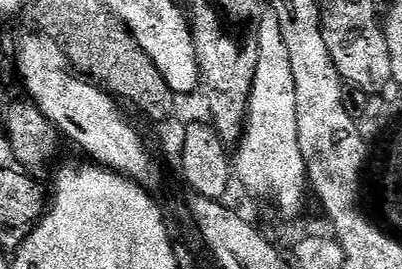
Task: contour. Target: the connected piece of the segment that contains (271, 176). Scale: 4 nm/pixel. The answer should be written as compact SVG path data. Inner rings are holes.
M283 66L283 70L275 70L275 74L283 74L283 78L279 78L279 86L252 86L251 88L242 137L237 142L239 147L235 152L233 150L233 174L238 185L240 182L253 197L275 202L281 217L295 218L303 210L303 188L305 190L308 185L307 165L301 156L301 144L297 136L297 104L291 66Z

